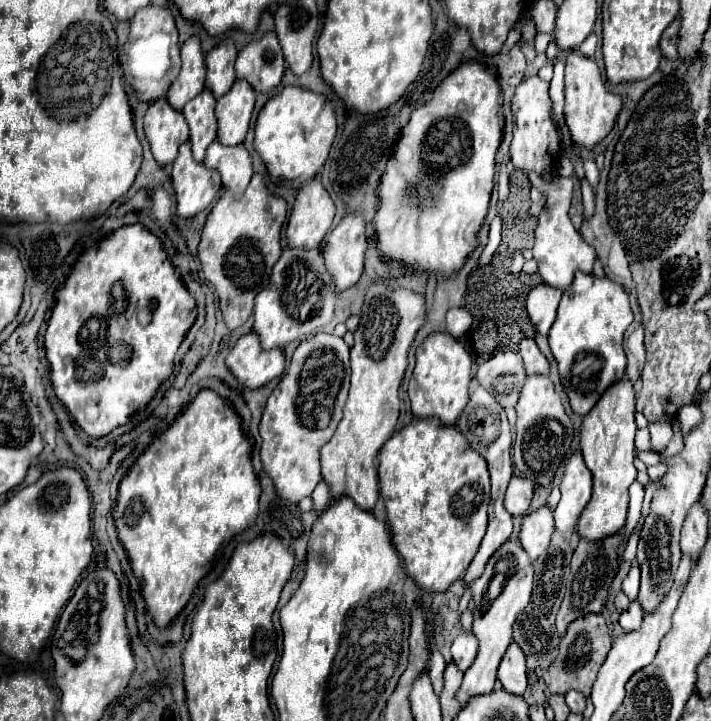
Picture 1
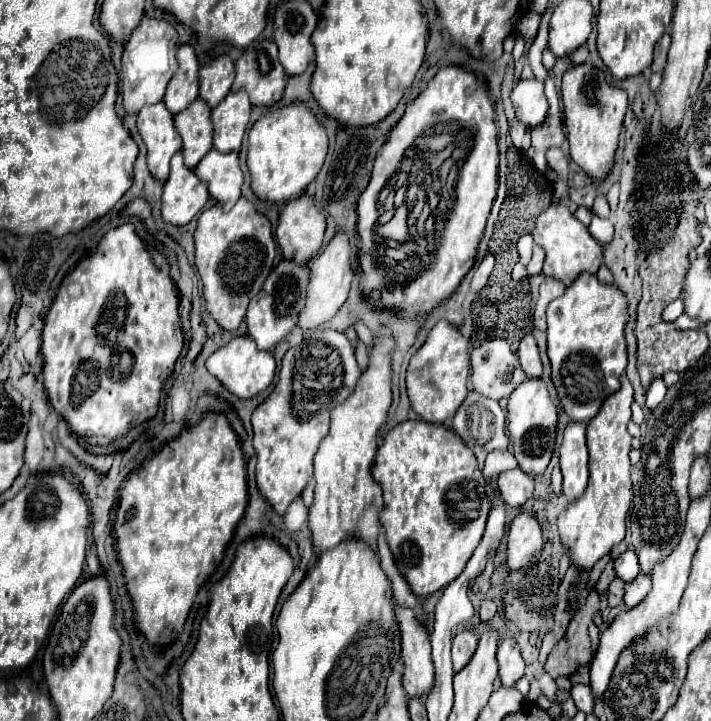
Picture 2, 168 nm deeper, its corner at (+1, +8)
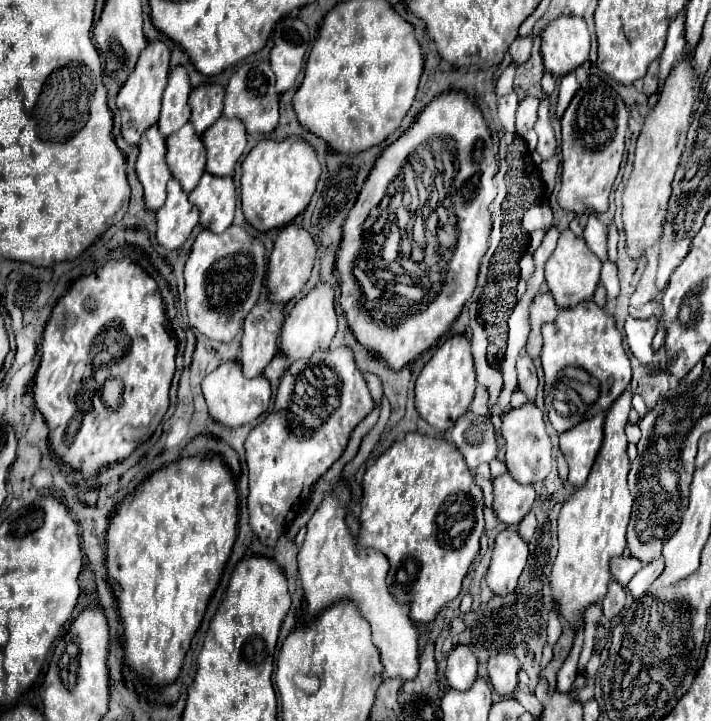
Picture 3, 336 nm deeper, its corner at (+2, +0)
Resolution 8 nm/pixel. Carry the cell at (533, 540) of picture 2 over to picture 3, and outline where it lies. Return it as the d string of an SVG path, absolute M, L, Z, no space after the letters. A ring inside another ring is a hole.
M511 528L499 532L493 546L493 556L489 570L485 574L487 586L493 594L505 596L515 590L517 580L523 572L523 566L527 562L529 550L527 542Z

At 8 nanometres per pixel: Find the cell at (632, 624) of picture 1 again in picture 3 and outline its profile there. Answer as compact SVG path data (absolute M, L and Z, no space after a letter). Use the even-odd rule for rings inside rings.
M655 558L653 562L645 564L645 566L631 578L631 582L627 584L627 590L629 590L635 598L641 598L641 596L647 592L647 588L661 576L663 568L665 568L665 560L663 560L663 558Z

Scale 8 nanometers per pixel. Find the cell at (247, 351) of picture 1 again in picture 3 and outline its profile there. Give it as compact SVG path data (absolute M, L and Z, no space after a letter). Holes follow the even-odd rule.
M225 362L217 370L213 370L203 380L203 394L209 406L209 414L215 422L223 424L225 428L239 428L255 418L259 418L267 408L271 400L271 388L269 382L263 376L257 378L245 378L241 372L241 366L235 362Z

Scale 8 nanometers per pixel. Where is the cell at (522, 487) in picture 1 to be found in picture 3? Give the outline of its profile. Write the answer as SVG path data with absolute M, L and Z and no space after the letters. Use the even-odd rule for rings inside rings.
M507 472L493 478L493 512L507 526L517 526L535 498L533 484L519 484Z

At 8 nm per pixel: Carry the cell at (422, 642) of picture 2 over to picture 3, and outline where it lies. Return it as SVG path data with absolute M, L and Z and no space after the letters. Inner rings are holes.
M339 482L331 496L325 496L321 508L307 524L305 542L297 554L299 578L307 600L309 618L315 620L323 610L337 602L351 600L359 606L361 616L371 626L373 644L379 650L383 672L393 678L411 680L419 668L419 634L407 616L407 606L401 606L389 596L385 576L389 572L387 558L377 550L357 550L345 524L345 508L349 504L349 488Z

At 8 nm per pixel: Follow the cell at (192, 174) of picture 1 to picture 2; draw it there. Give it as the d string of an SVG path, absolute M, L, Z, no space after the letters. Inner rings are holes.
M178 150L170 164L170 176L162 194L162 218L170 224L188 224L208 202L208 186L184 164L184 154Z

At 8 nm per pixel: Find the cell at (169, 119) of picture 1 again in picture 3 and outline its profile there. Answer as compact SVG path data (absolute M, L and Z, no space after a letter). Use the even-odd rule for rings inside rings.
M157 126L149 128L149 132L145 132L145 140L141 140L141 148L139 148L139 158L137 158L137 178L143 184L145 190L145 208L151 212L157 212L163 204L165 204L165 186L171 178L169 166L165 162L165 154L167 154L167 146L165 146L165 138L159 134Z

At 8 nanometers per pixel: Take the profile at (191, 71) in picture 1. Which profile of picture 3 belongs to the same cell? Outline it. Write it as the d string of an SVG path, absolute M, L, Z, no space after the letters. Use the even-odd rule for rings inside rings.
M177 66L169 72L169 82L167 88L163 92L163 104L161 104L161 116L159 116L159 132L161 136L169 136L173 132L177 132L181 126L185 126L189 122L191 110L187 104L189 98L189 76L185 72L183 66Z

